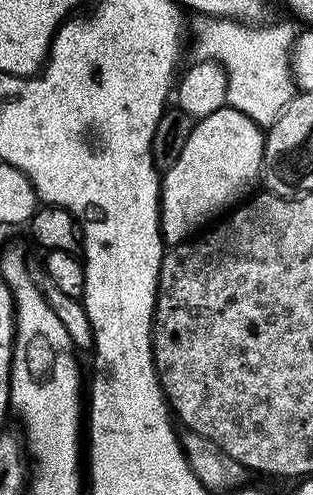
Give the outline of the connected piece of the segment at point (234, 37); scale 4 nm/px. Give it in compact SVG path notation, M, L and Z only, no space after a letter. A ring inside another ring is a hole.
M222 16L202 18L192 28L195 57L198 60L215 60L226 71L229 107L240 110L259 126L275 124L288 102L296 95L292 53L296 39L295 25L250 23L226 20Z

